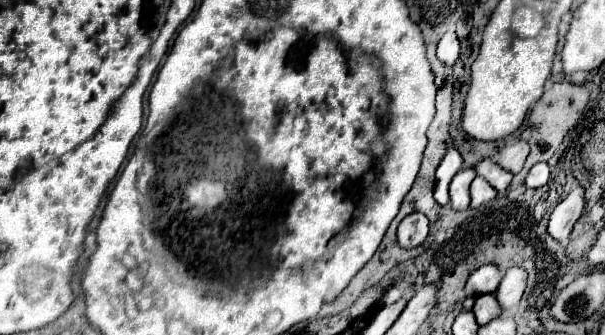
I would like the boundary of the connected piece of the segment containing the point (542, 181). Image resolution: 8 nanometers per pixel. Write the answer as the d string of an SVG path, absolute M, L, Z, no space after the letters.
M547 162L535 164L535 166L529 170L527 178L525 178L525 184L527 184L529 188L541 188L541 186L545 186L547 182L549 182L549 166L547 166Z

